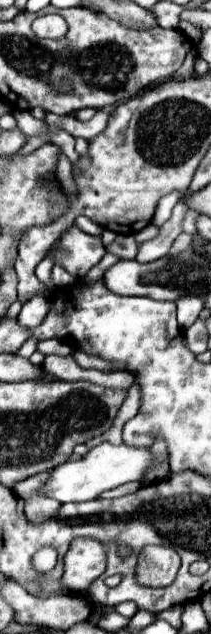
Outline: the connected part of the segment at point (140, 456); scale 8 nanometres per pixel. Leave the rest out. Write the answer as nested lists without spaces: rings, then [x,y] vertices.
[[[101,443],[97,447],[93,447],[87,457],[83,459],[75,459],[75,461],[67,461],[59,467],[55,467],[49,475],[49,479],[43,483],[43,487],[39,489],[41,495],[51,497],[59,503],[77,503],[77,501],[91,501],[97,499],[99,493],[107,491],[107,489],[115,489],[123,483],[129,481],[139,481],[143,479],[143,475],[147,473],[149,467],[153,467],[157,461],[151,455],[149,449],[135,449],[135,447],[127,447],[127,445],[111,445],[111,443]]]

